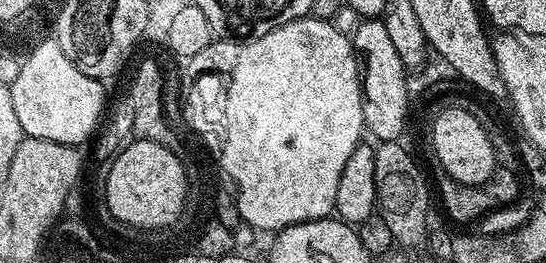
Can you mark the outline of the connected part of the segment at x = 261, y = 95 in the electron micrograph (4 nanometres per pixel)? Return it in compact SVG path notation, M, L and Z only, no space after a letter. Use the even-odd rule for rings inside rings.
M307 17L288 21L288 25L280 25L268 33L251 37L245 41L215 41L208 49L196 53L192 61L195 72L219 71L228 73L232 77L229 103L234 101L236 109L229 109L229 134L224 139L224 157L220 160L220 167L227 171L228 177L235 182L236 189L242 190L240 203L242 205L243 224L255 227L258 231L277 233L283 227L291 227L297 223L307 223L313 219L325 219L334 211L336 201L336 185L340 185L340 173L344 173L344 165L348 157L352 157L352 149L356 149L364 135L362 125L362 80L360 78L360 64L354 53L354 45L349 34L338 32L333 22L325 19Z

